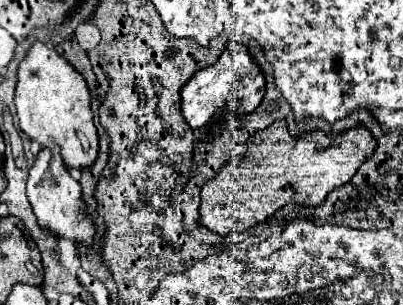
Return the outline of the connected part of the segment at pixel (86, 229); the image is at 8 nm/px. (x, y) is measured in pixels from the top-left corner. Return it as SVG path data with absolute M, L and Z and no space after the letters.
M57 145L43 147L35 157L35 163L29 171L29 181L27 181L27 197L29 197L29 203L33 205L39 225L51 231L53 235L67 237L71 241L83 241L85 245L91 245L95 227L93 227L93 221L87 215L83 215L85 203L79 199L79 195L81 195L81 187L69 175L67 165L59 153L59 147Z

